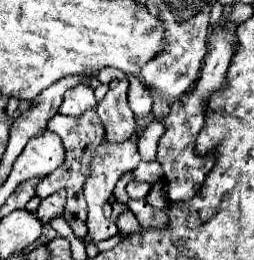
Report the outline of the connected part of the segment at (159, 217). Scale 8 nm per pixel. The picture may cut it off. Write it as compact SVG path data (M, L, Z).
M130 201L128 209L138 217L140 225L146 229L166 229L168 227L168 209L156 209L146 201Z

